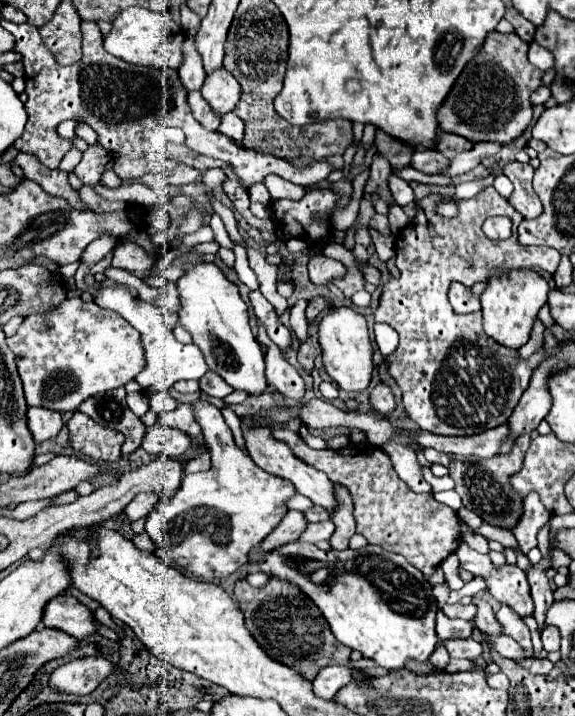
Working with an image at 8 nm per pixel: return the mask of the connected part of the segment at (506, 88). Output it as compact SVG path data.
M491 32L481 48L481 52L465 66L465 70L461 72L457 84L453 86L451 94L447 96L445 104L439 110L439 124L441 130L445 132L453 132L459 134L471 142L483 142L483 140L491 140L491 142L501 142L507 144L515 138L519 138L527 126L531 124L533 118L533 104L531 104L531 94L541 86L541 76L543 72L539 68L533 68L533 64L529 64L527 60L527 42L523 42L517 34L499 34L499 32Z

